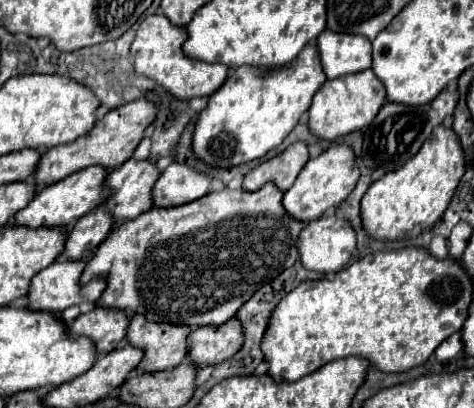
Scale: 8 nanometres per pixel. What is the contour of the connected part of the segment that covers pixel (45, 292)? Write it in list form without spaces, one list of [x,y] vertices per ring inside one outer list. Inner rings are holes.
[[[60,259],[60,261],[54,261],[52,265],[48,265],[46,269],[42,269],[30,283],[30,305],[28,309],[40,309],[40,311],[52,311],[52,313],[58,313],[58,311],[64,311],[66,307],[72,307],[72,305],[80,305],[84,301],[90,301],[90,303],[96,303],[100,299],[100,295],[104,293],[104,279],[96,277],[92,279],[90,283],[86,285],[80,285],[80,275],[86,267],[86,261],[84,259],[78,259],[78,261],[66,261],[66,259]]]

